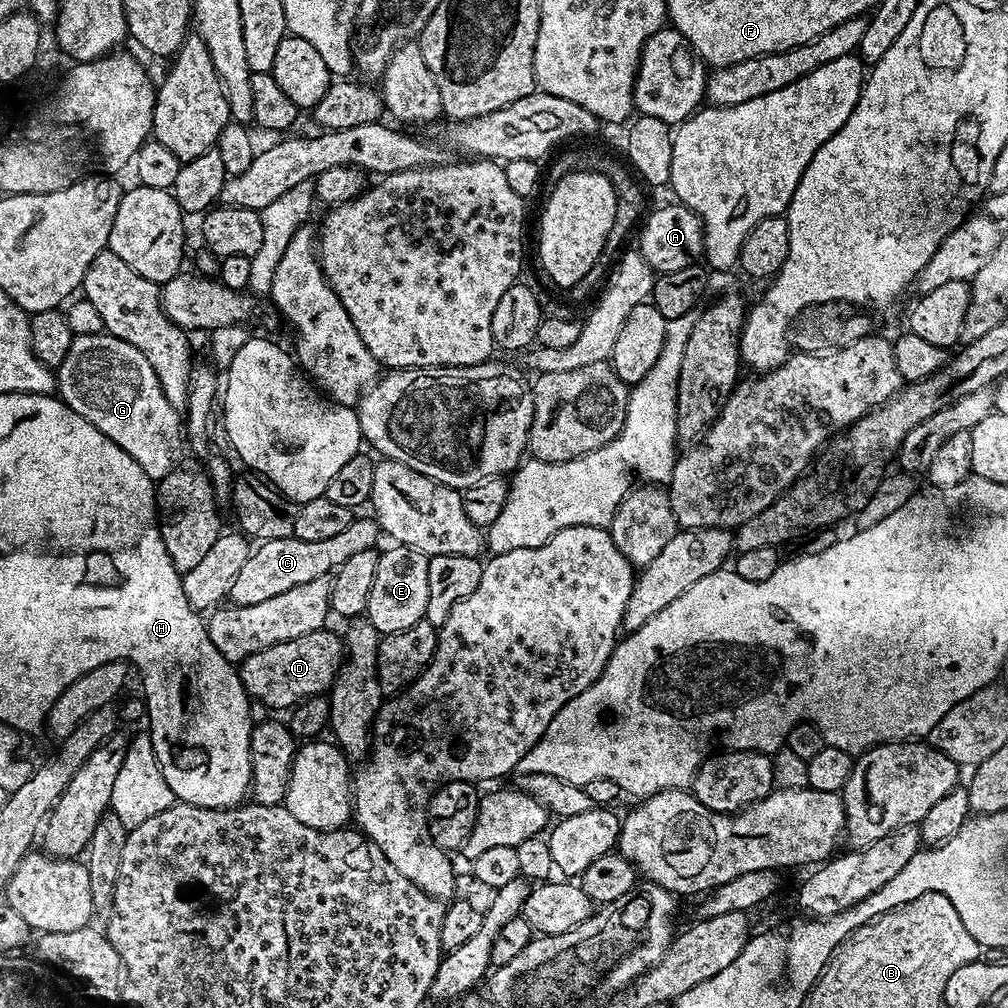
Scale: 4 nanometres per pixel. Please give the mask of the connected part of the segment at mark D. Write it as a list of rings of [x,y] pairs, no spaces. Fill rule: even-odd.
[[[328,631],[311,632],[290,642],[278,642],[239,661],[240,681],[249,697],[265,703],[271,710],[291,710],[311,696],[324,696],[340,673],[340,665],[346,656],[343,639]]]

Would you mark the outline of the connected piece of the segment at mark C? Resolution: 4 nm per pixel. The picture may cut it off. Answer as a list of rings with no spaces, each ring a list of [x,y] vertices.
[[[365,514],[361,520],[360,517],[352,519],[350,526],[346,526],[346,530],[342,530],[342,534],[337,534],[335,538],[322,538],[318,542],[302,542],[302,538],[290,535],[286,538],[265,540],[259,546],[253,547],[250,558],[246,558],[246,566],[238,570],[238,578],[234,578],[227,599],[238,606],[254,606],[258,602],[266,602],[269,598],[276,597],[277,594],[286,594],[286,590],[294,590],[294,586],[303,586],[305,582],[314,582],[314,578],[335,573],[336,569],[342,566],[342,562],[346,562],[346,558],[351,558],[353,554],[376,548],[378,544],[376,539],[381,539],[381,536],[379,524],[371,515]]]

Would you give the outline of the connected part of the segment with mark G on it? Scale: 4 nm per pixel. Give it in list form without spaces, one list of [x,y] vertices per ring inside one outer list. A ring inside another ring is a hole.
[[[104,332],[73,336],[70,351],[66,358],[62,358],[54,375],[58,395],[70,406],[70,410],[82,414],[86,422],[98,426],[98,430],[102,430],[102,434],[106,434],[110,442],[118,442],[118,446],[122,446],[122,450],[126,450],[126,454],[130,454],[130,458],[134,458],[134,462],[138,462],[138,466],[146,470],[153,482],[159,482],[181,463],[183,456],[180,455],[184,452],[185,440],[182,435],[181,413],[174,406],[170,406],[170,402],[166,402],[166,394],[162,394],[162,382],[158,382],[158,374],[154,374],[154,366],[146,362],[142,350],[134,350],[130,342],[122,342],[117,336]]]

